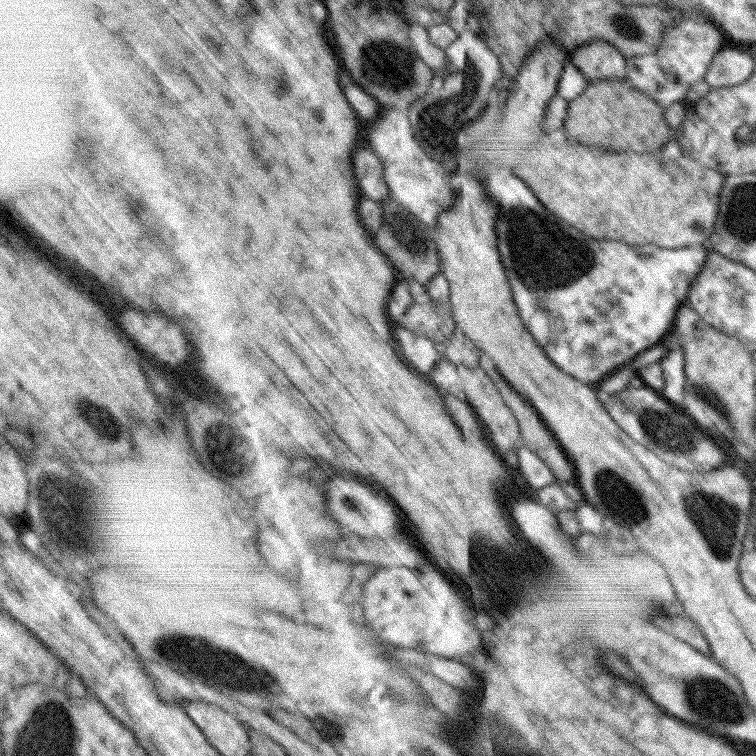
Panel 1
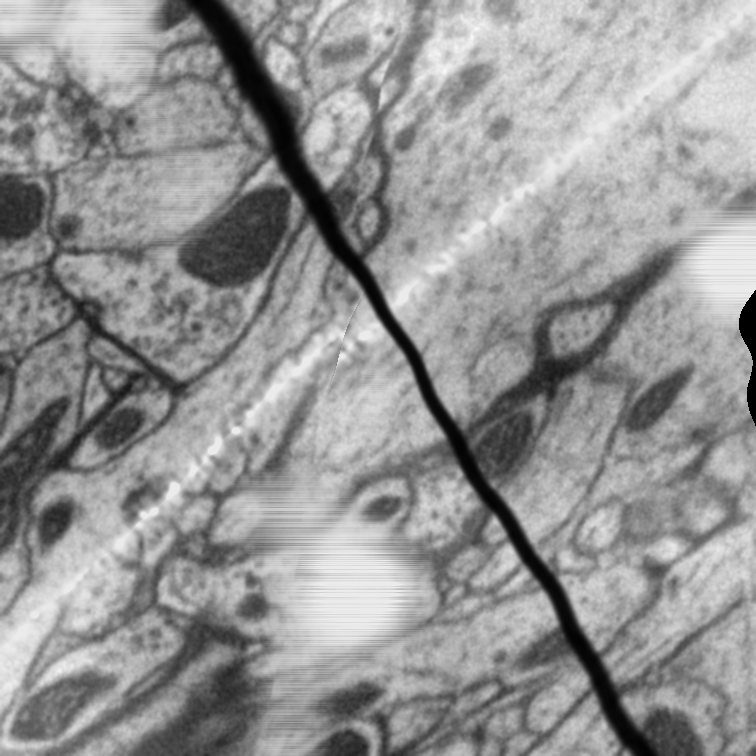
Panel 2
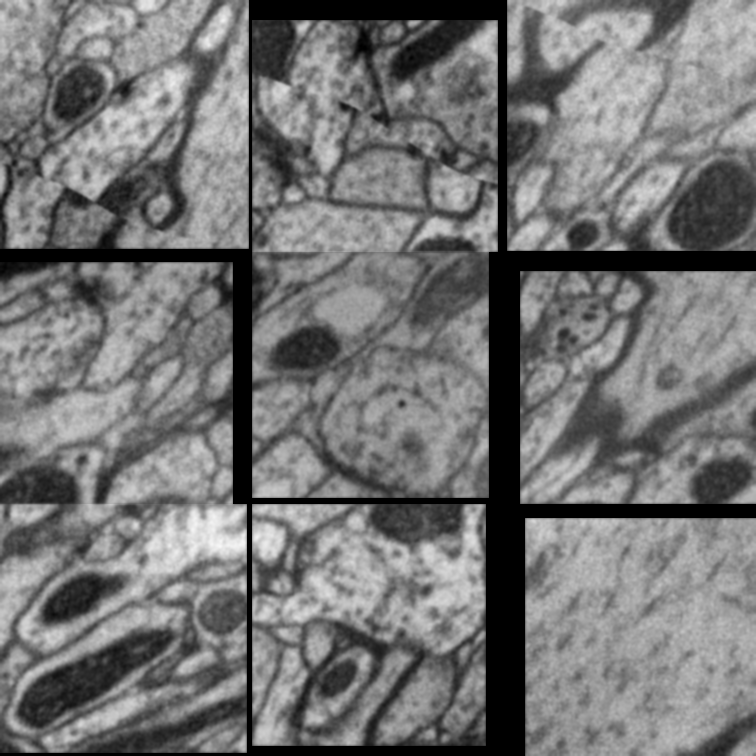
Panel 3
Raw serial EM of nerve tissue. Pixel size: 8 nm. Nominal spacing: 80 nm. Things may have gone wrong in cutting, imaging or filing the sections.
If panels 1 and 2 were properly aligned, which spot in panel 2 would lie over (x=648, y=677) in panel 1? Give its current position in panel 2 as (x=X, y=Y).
(x=104, y=694)

